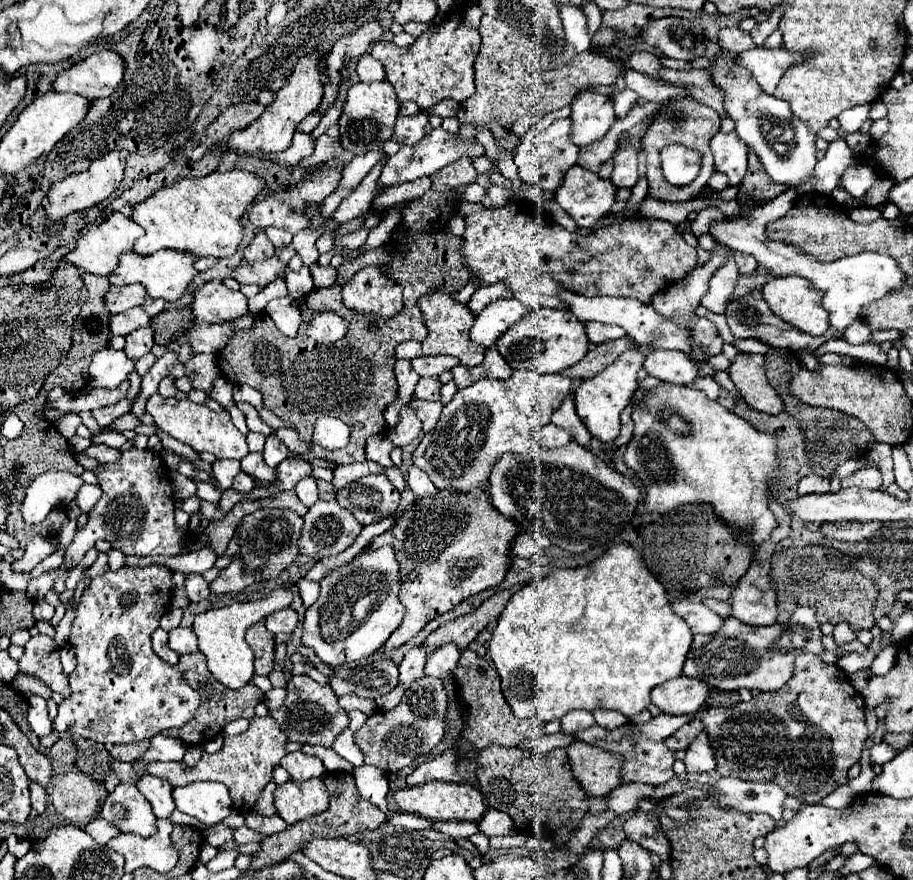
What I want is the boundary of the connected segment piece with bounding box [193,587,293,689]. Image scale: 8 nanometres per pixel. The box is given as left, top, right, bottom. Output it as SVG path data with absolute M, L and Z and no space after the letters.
M279 587L269 597L261 599L261 601L233 603L229 607L209 609L209 611L197 615L195 623L193 623L193 631L199 639L199 651L207 659L209 673L213 673L213 677L229 689L241 689L243 685L247 685L255 675L253 673L253 651L249 649L249 645L245 641L247 627L251 627L253 623L265 619L267 615L271 615L275 611L289 607L291 601L293 601L293 593L289 589Z

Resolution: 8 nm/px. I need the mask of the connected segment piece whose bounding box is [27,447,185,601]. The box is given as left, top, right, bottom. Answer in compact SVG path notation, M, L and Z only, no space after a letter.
M127 449L121 451L121 457L115 463L103 463L95 469L97 485L101 487L103 495L97 501L97 505L89 511L89 523L81 529L81 533L75 535L73 543L69 545L65 553L65 563L55 573L45 573L43 577L31 579L27 593L33 597L33 601L41 601L49 587L61 577L65 571L65 565L71 563L71 569L75 563L83 559L83 555L93 547L97 539L109 541L115 549L123 551L125 555L177 555L185 543L185 535L177 533L175 527L175 499L173 496L170 475L162 458L149 451L149 449Z

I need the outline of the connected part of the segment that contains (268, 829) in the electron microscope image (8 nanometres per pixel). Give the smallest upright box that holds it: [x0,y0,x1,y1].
[247,813,287,835]

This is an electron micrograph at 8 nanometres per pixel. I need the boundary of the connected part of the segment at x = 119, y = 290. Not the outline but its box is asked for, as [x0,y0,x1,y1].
[105,285,145,315]

